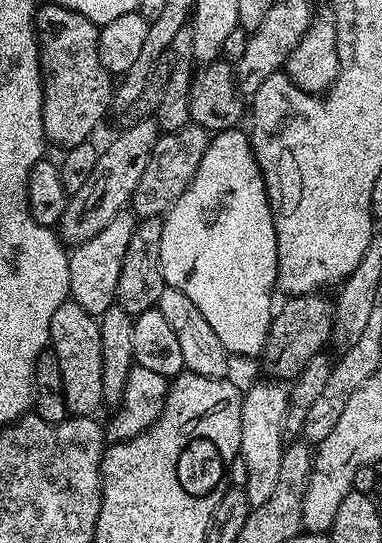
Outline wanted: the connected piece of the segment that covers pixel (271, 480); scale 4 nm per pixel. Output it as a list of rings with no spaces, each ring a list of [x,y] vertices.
[[[281,382],[253,384],[241,398],[241,450],[243,462],[247,462],[247,486],[244,488],[253,508],[263,506],[271,498],[279,478],[279,466],[283,462],[287,437],[285,415],[289,409],[289,388]]]

